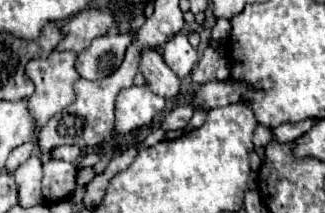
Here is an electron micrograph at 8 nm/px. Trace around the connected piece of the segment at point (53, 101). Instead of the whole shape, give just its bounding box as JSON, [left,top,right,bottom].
[26,52,78,128]

